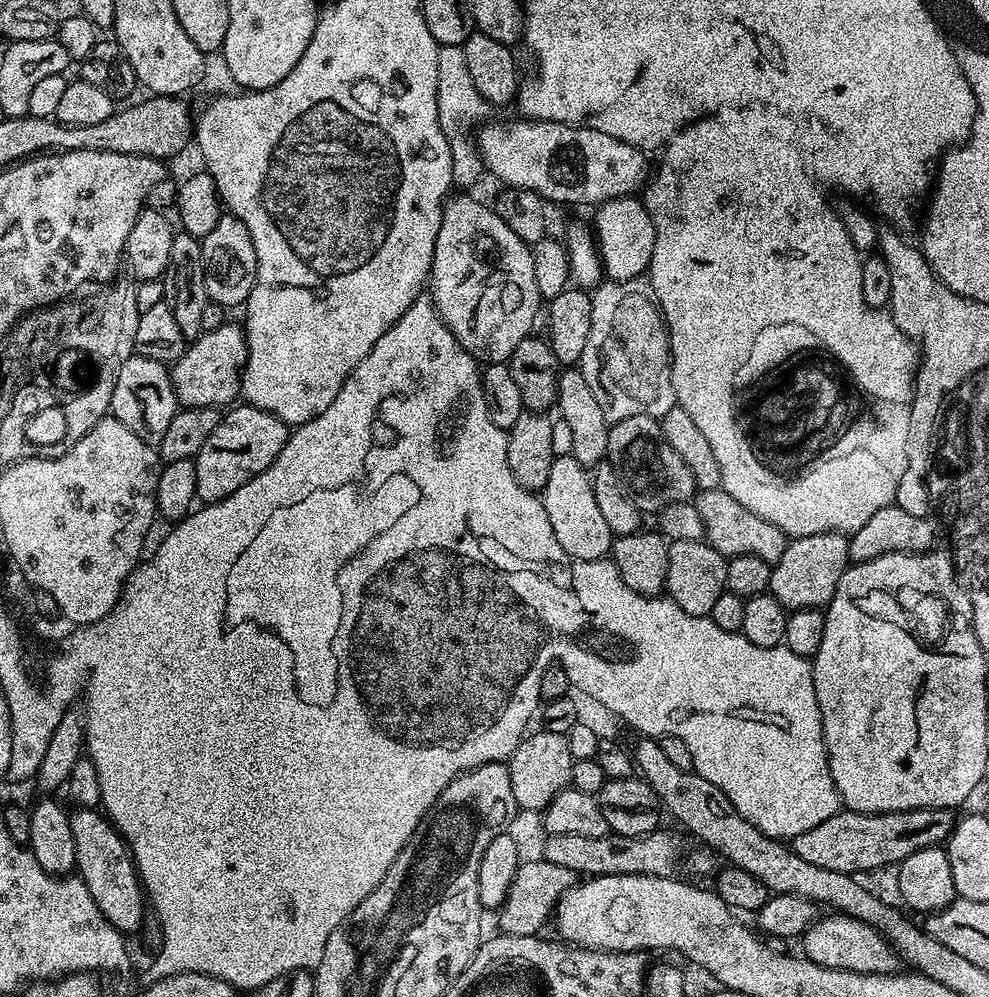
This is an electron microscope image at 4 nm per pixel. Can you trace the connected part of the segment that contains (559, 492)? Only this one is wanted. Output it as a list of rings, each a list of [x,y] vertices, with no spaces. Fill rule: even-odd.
[[[572,455],[553,459],[542,499],[546,518],[550,518],[550,526],[554,526],[554,538],[558,538],[558,546],[562,546],[565,554],[573,560],[603,560],[611,553],[614,537],[594,499],[589,469],[583,468]]]

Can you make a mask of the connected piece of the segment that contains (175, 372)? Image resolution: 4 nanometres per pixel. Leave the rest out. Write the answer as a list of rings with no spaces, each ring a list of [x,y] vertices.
[[[226,322],[218,330],[201,332],[185,347],[182,358],[171,365],[172,389],[186,408],[220,408],[241,395],[240,374],[248,357],[248,338],[239,323]]]

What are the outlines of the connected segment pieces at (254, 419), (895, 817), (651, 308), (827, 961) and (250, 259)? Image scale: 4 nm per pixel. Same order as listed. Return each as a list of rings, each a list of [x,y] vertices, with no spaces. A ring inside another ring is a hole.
[[[247,402],[241,405],[241,408],[229,407],[221,415],[218,426],[214,426],[214,434],[202,442],[202,450],[198,450],[194,458],[197,472],[196,500],[204,504],[225,500],[234,494],[234,490],[262,474],[262,470],[266,470],[266,466],[270,466],[274,458],[282,454],[288,441],[290,428],[282,422],[282,418]]]
[[[915,808],[914,810],[898,810],[897,812],[849,812],[841,810],[834,813],[826,822],[818,822],[814,830],[806,830],[806,834],[793,836],[790,847],[798,858],[810,862],[814,866],[822,866],[822,870],[838,870],[849,874],[872,872],[875,868],[884,868],[887,864],[899,866],[903,860],[910,858],[914,850],[926,850],[943,845],[956,829],[958,816],[951,808]]]
[[[608,278],[591,293],[591,298],[590,338],[586,338],[586,350],[582,350],[582,358],[578,367],[580,373],[586,378],[586,382],[590,382],[590,390],[594,390],[594,398],[598,398],[598,406],[602,406],[602,410],[610,422],[630,418],[634,414],[646,414],[657,418],[665,416],[669,410],[677,407],[674,386],[672,385],[672,347],[668,345],[668,327],[664,325],[664,315],[660,313],[660,303],[656,301],[656,296],[652,292],[652,281],[647,278],[632,280],[611,280]]]
[[[821,915],[804,931],[802,955],[805,960],[823,968],[837,968],[858,974],[882,974],[883,976],[895,973],[899,969],[896,967],[901,967],[900,957],[884,941],[884,936],[877,928],[871,928],[866,922],[855,920],[853,916],[830,915],[832,916]]]
[[[221,214],[218,218],[218,226],[214,226],[214,230],[210,230],[210,234],[206,234],[200,240],[200,249],[202,250],[202,270],[209,301],[213,304],[220,304],[226,310],[232,310],[235,304],[243,305],[256,281],[254,242],[250,238],[250,230],[246,230],[246,222],[242,222],[237,216],[231,214]]]

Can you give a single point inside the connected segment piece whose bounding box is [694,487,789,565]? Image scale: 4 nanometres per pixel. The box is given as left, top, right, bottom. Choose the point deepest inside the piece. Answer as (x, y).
(731, 529)

